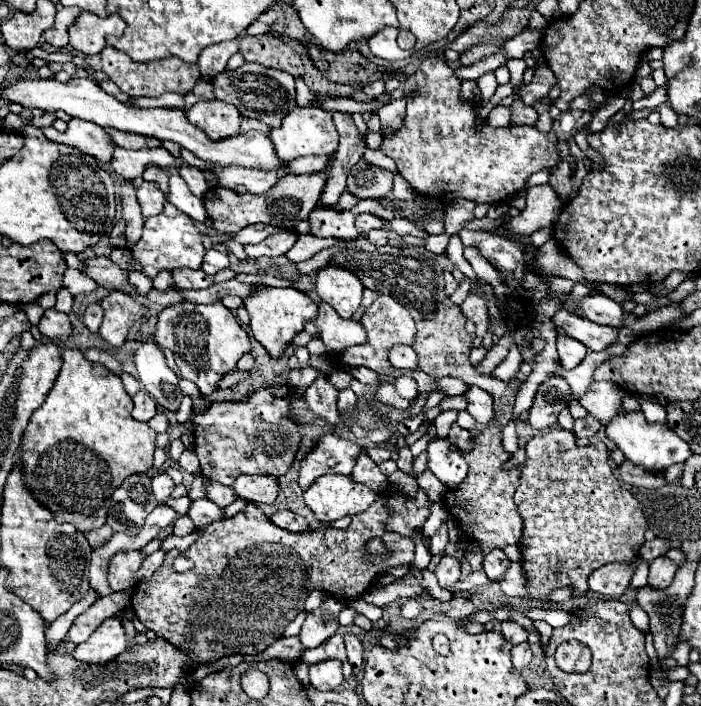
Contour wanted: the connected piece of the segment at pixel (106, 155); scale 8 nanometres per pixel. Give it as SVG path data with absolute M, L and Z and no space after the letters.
M76 117L68 121L68 129L63 133L52 126L42 129L42 132L52 141L60 141L76 147L78 151L94 155L98 161L108 161L116 147L114 141L106 135L106 131L100 125L84 119L76 119Z

